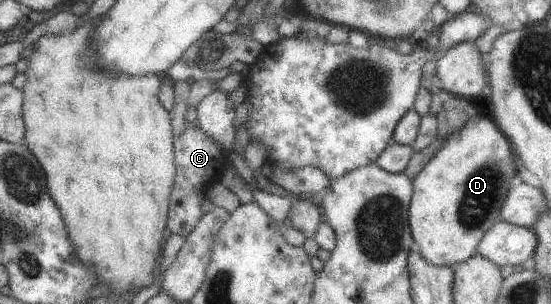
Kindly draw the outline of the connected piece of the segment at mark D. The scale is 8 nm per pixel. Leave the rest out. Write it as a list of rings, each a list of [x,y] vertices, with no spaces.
[[[478,113],[464,123],[460,131],[450,135],[436,155],[413,178],[412,195],[408,206],[408,225],[415,247],[430,265],[454,265],[475,255],[476,247],[488,230],[500,222],[498,209],[502,196],[510,187],[520,185],[518,168],[514,163],[513,145],[501,132],[493,118]]]

